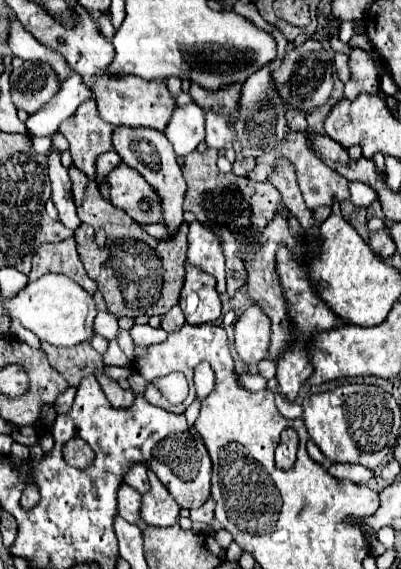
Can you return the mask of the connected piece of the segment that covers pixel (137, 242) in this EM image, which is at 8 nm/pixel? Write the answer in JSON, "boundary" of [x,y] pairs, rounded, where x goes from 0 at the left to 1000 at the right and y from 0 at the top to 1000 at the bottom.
{"boundary":[[[190,292],[170,295],[180,316],[180,344],[200,397],[185,408],[195,425],[200,457],[229,492],[244,499],[244,513],[264,527],[264,541],[289,559],[304,555],[409,555],[429,538],[444,534],[459,485],[464,485],[464,394],[424,422],[379,418],[349,394],[329,390],[309,369],[284,366],[264,351],[244,323],[229,320]]]}

